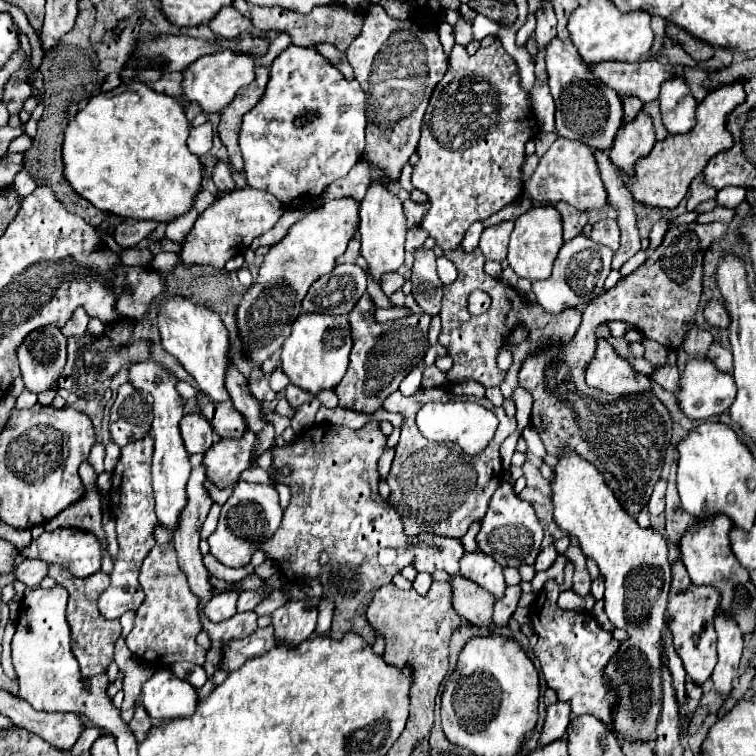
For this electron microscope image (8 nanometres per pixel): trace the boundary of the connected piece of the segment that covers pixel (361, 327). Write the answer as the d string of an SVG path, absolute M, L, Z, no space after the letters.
M365 292L365 296L361 296L361 300L355 304L353 312L347 314L353 336L351 362L335 392L339 396L339 406L357 412L375 412L377 408L381 408L383 400L399 390L401 380L413 370L413 362L415 366L423 364L423 356L429 350L429 314L423 312L403 320L379 324L375 322L375 310L377 306Z

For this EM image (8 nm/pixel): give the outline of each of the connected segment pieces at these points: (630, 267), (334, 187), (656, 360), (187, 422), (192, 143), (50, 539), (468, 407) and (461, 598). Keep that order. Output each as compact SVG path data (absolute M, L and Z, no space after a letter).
M640 250L636 255L629 259L621 268L620 273L622 277L629 275L631 272L641 266L648 258L647 252Z
M359 160L347 176L337 178L335 182L331 182L327 186L327 190L319 198L319 204L325 204L325 202L339 198L339 196L347 196L347 198L361 202L367 192L367 186L371 184L371 168L373 166L367 160Z
M643 338L641 342L645 346L645 360L649 360L653 366L663 366L667 362L667 348L657 344L655 340L649 340L649 338Z
M187 414L181 420L181 436L189 454L205 452L213 444L213 428L201 414Z
M205 122L203 126L191 128L191 134L187 138L187 148L189 152L193 152L195 156L205 156L213 146L213 128L209 122Z
M59 528L55 532L43 532L39 538L33 538L29 546L21 548L23 558L39 558L47 564L59 564L77 578L87 578L101 568L101 544L95 534L77 530L77 528Z
M451 400L447 404L431 402L419 410L417 428L431 442L457 442L463 448L463 452L477 454L493 438L493 434L497 430L497 418L491 410L487 410L481 404L471 402L471 400Z
M453 576L451 580L451 600L453 608L459 612L461 618L475 626L489 626L493 614L495 598L481 586L473 584L465 576Z

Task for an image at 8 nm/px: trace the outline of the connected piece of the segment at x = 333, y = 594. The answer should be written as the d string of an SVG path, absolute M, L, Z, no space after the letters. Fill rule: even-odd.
M369 422L361 430L315 424L291 446L273 448L269 478L273 484L285 484L291 490L291 502L285 508L279 530L261 544L261 550L279 564L279 570L287 580L301 576L317 578L321 582L323 598L333 600L335 604L329 632L333 640L341 640L345 632L357 632L369 646L373 646L377 634L365 616L373 592L377 592L381 584L389 584L405 566L429 574L435 570L457 574L459 560L465 554L463 544L457 538L441 538L433 534L407 536L403 532L401 516L377 492L377 460L383 454L385 442L387 438L381 434L377 422ZM295 464L299 464L299 472L291 470ZM285 466L291 470L289 476L279 474ZM381 548L397 550L397 560L391 566L381 566L377 562ZM321 552L329 554L329 564L325 566L319 566Z

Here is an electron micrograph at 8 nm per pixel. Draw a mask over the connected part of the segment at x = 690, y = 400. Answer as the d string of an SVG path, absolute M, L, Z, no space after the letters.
M689 358L685 370L679 376L679 390L675 392L675 398L689 420L707 420L711 416L723 414L733 404L735 392L737 388L731 374L717 370L717 366L709 358Z

